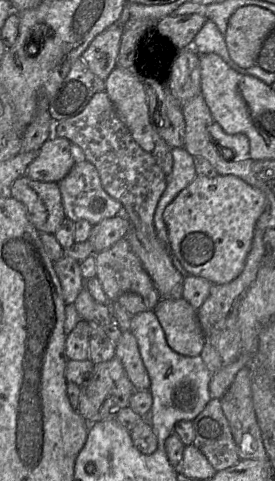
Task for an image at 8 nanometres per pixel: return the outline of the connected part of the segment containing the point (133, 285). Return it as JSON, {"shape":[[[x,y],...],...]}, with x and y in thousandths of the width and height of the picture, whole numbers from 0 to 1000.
{"shape":[[[447,495],[400,516],[345,526],[353,578],[400,624],[451,609],[516,615],[535,644],[560,644],[585,617],[513,541]]]}

